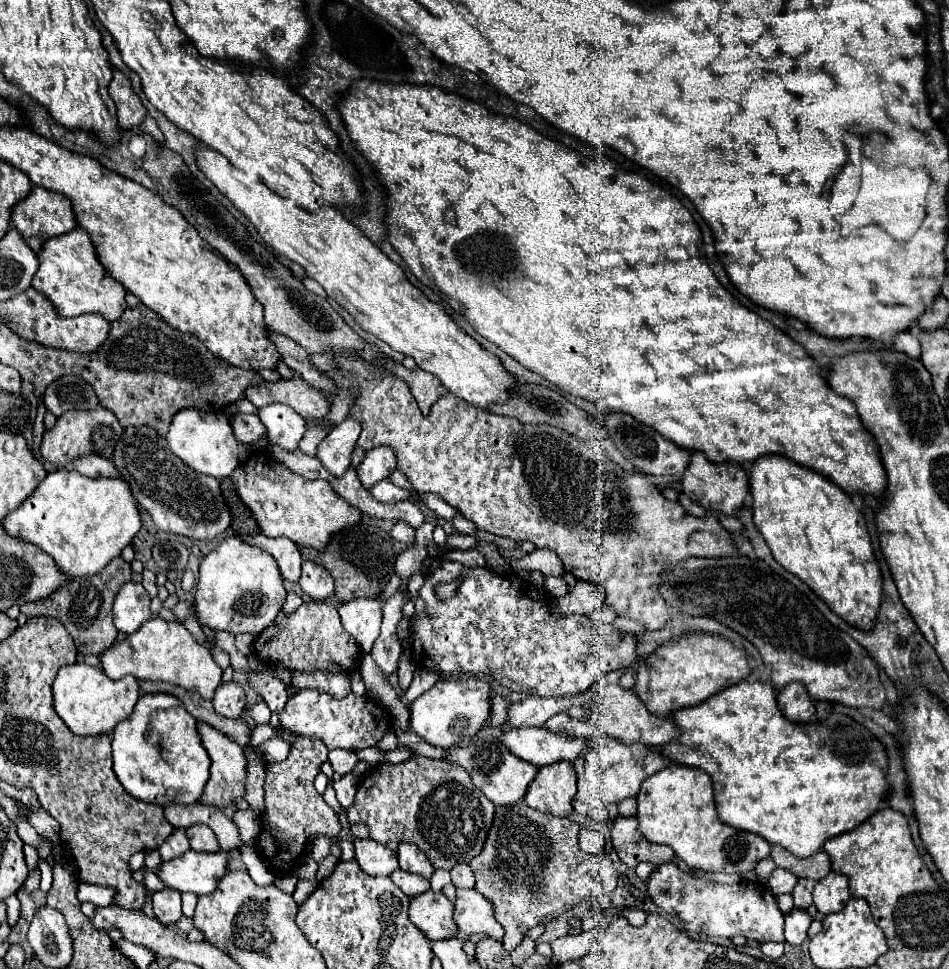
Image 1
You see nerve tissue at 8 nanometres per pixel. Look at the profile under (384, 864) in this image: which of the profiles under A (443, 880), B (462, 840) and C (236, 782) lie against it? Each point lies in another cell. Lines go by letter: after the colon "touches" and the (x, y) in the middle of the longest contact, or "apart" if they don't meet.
A: apart
B: touches (377, 842)
C: apart

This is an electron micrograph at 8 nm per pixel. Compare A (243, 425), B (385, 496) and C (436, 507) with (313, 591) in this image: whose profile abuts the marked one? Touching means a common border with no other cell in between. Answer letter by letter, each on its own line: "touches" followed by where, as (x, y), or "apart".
A: apart
B: apart
C: apart

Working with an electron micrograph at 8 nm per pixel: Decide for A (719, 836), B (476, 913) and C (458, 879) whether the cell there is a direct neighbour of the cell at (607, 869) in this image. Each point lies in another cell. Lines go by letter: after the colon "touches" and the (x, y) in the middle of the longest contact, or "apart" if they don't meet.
A: apart
B: touches (494, 911)
C: touches (473, 873)

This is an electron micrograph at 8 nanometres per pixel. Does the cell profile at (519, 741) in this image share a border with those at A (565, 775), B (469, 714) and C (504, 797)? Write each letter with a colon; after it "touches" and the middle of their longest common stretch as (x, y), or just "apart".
A: touches (555, 763)
B: apart
C: touches (517, 755)

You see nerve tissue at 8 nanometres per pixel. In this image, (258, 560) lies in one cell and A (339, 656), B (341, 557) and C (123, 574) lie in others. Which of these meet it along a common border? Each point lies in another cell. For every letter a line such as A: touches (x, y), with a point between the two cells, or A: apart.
A: touches (270, 624)
B: apart
C: apart

